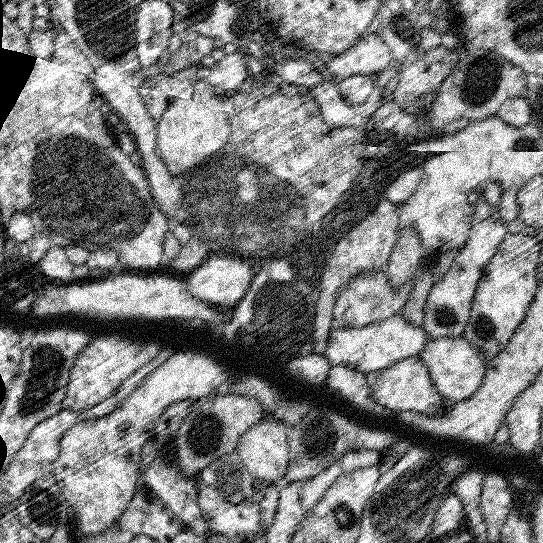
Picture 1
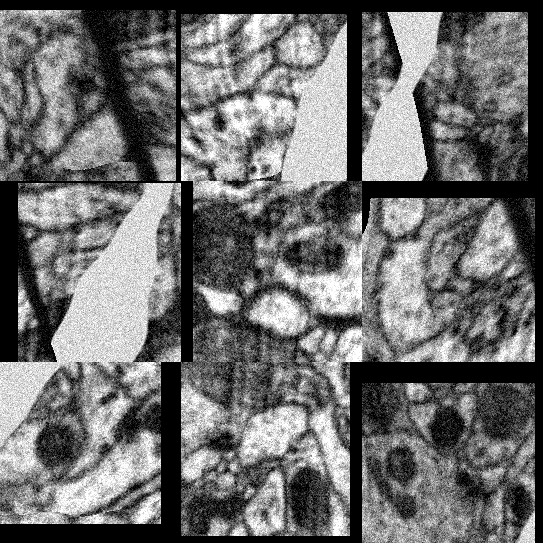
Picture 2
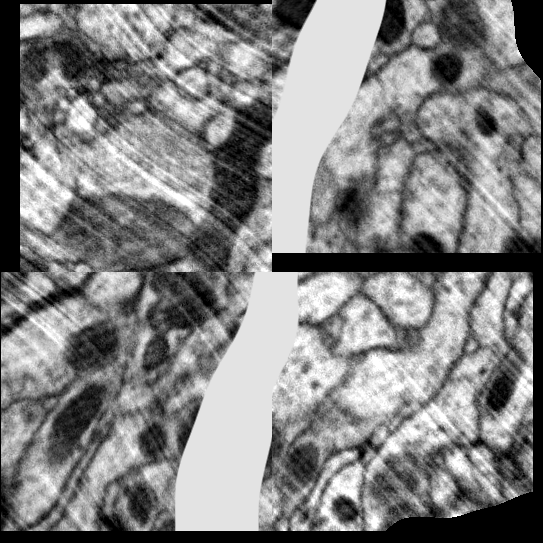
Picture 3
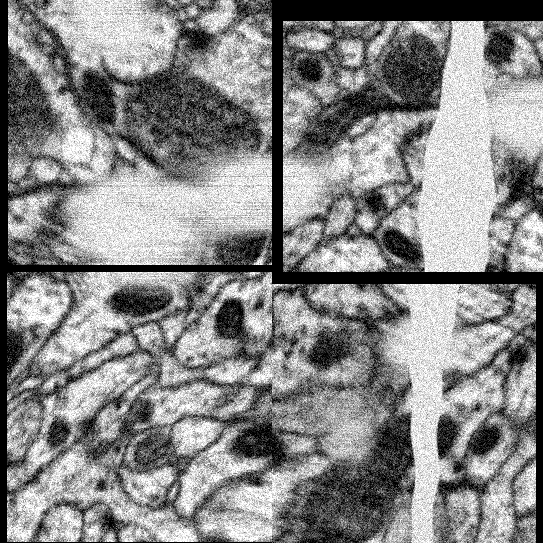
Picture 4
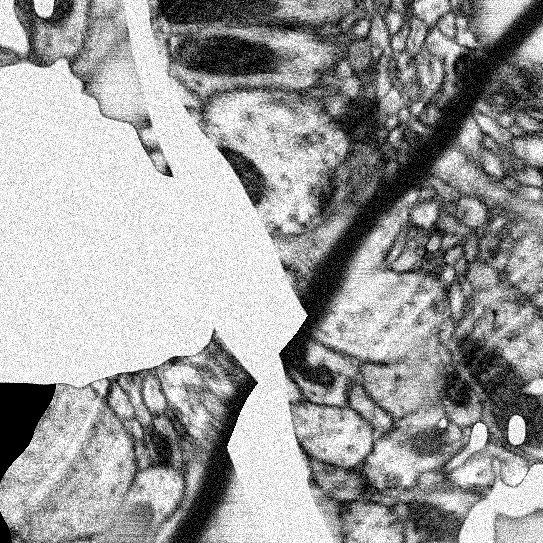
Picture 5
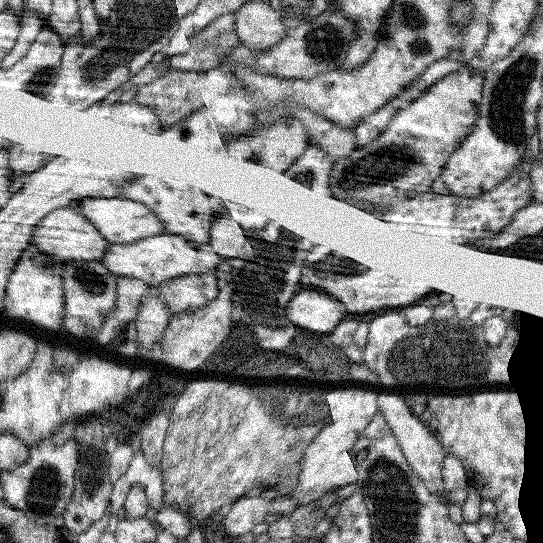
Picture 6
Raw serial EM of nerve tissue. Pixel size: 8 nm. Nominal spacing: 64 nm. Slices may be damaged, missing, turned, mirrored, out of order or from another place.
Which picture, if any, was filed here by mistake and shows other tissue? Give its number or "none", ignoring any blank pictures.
5

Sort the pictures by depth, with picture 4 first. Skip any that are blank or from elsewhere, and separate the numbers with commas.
4, 2, 6, 1, 3

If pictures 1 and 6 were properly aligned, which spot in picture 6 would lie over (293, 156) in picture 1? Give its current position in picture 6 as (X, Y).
(235, 427)

